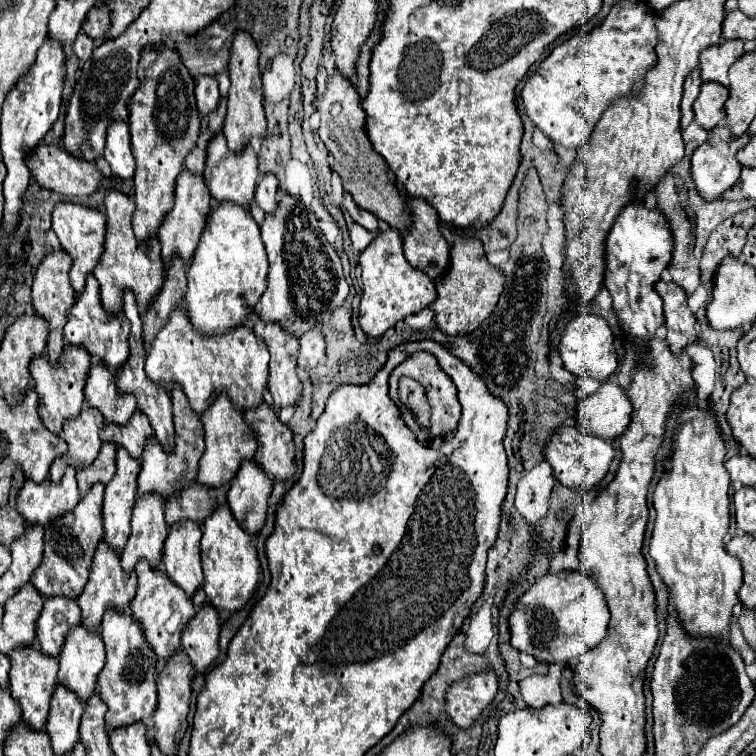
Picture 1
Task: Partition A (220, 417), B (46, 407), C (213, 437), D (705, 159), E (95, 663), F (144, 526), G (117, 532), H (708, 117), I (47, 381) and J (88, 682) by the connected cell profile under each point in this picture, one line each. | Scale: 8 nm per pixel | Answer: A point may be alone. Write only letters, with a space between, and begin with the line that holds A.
A C
B I
D
E J
F
G
H

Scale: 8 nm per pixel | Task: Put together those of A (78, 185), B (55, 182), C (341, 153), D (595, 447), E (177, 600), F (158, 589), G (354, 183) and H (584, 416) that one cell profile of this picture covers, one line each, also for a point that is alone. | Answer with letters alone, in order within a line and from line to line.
A B
C G
D
E F
H

